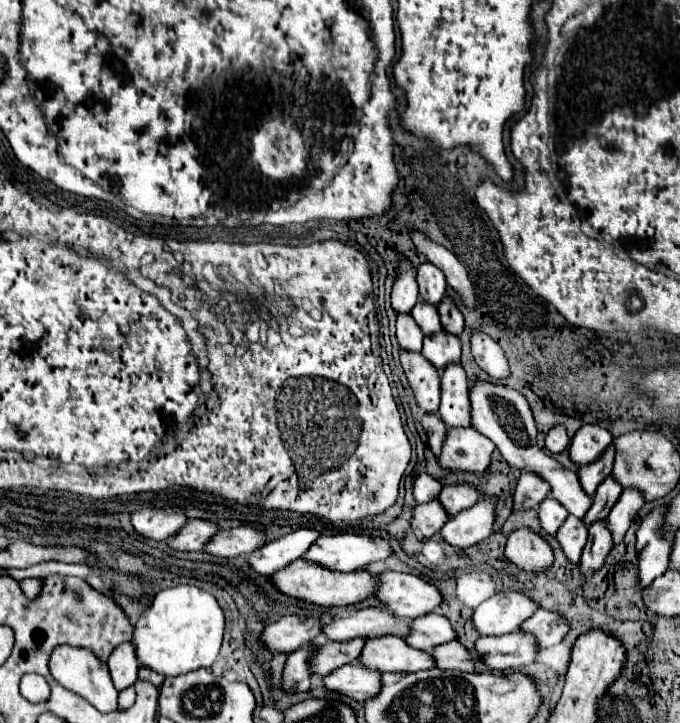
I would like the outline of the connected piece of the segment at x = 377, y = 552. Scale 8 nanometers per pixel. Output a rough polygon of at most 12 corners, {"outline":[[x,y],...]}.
{"outline":[[320,536],[304,554],[350,572],[394,556],[386,538]]}

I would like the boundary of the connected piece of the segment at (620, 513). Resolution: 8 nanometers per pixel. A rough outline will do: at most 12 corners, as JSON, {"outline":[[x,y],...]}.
{"outline":[[624,490],[608,514],[614,544],[646,504],[642,490]]}

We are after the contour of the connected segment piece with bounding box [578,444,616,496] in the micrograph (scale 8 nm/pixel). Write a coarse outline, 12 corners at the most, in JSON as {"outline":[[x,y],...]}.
{"outline":[[614,444],[602,458],[580,466],[578,476],[586,494],[612,474]]}

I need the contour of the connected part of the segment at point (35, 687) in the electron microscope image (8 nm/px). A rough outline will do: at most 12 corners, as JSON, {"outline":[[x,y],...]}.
{"outline":[[26,674],[20,692],[30,702],[48,700],[50,688],[38,674]]}

